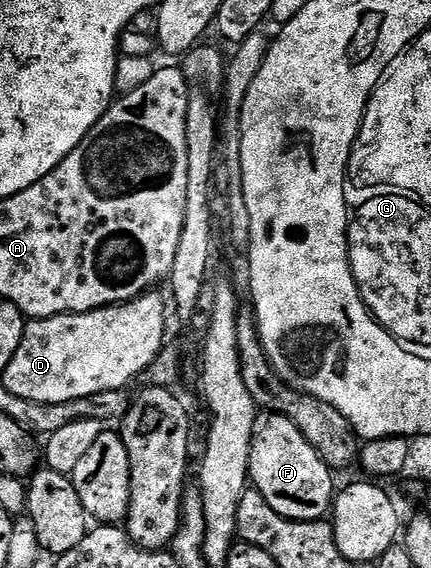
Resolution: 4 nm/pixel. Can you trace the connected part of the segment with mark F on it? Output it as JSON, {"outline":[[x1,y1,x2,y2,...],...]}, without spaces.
{"outline":[[259,412,252,435,250,481,281,517,293,521,321,521,331,512,336,496,335,474,320,459,304,435,284,415]]}

